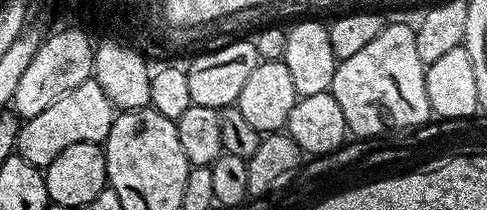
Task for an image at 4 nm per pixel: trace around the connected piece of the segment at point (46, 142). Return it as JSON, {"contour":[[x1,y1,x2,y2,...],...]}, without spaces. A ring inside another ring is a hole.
{"contour":[[94,78,82,82,74,90,62,94,54,106,46,106,42,114,34,114,34,118,23,121,16,139,16,152,34,167,46,170,66,146,74,146,78,142,100,144,110,134,110,126,114,119,114,105,102,90,102,86]]}

